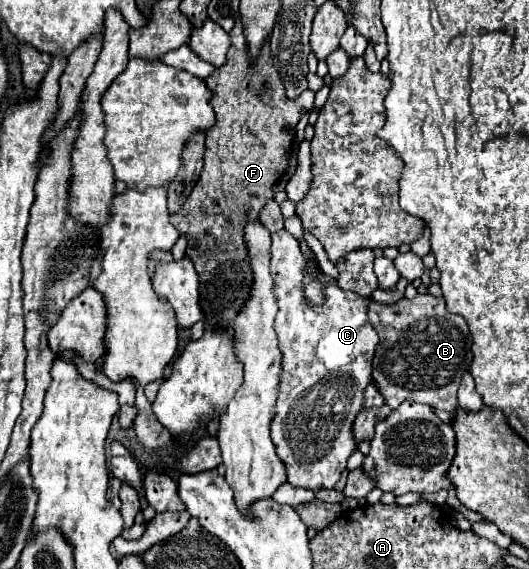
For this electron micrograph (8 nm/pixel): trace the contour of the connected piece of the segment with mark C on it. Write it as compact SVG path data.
M286 229L272 233L270 255L270 273L274 279L274 297L278 303L274 329L278 335L278 347L282 351L282 381L276 403L276 419L272 421L272 441L278 457L286 465L288 483L318 493L322 489L336 487L342 471L346 469L348 457L358 449L352 425L356 415L364 407L364 389L372 383L372 359L380 339L368 323L366 313L362 311L362 297L356 297L354 291L336 287L336 279L332 279L330 275L318 275L318 279L326 283L324 303L312 305L308 301L308 297L304 295L308 263L302 257L298 241Z

